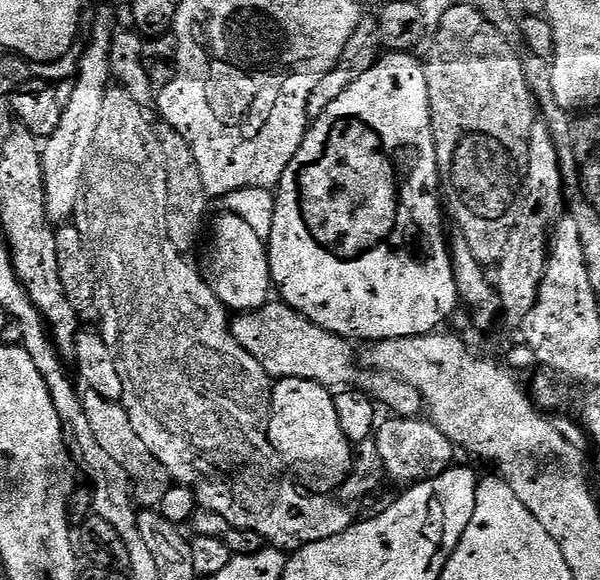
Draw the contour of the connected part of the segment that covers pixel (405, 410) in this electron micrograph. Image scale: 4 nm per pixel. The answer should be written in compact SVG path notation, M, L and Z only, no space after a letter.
M270 300L258 310L238 313L232 319L231 331L234 341L268 372L270 379L298 378L326 388L352 388L368 394L374 403L385 405L390 415L399 418L416 418L422 413L423 399L419 391L390 374L357 367L346 339L307 321L280 300Z

